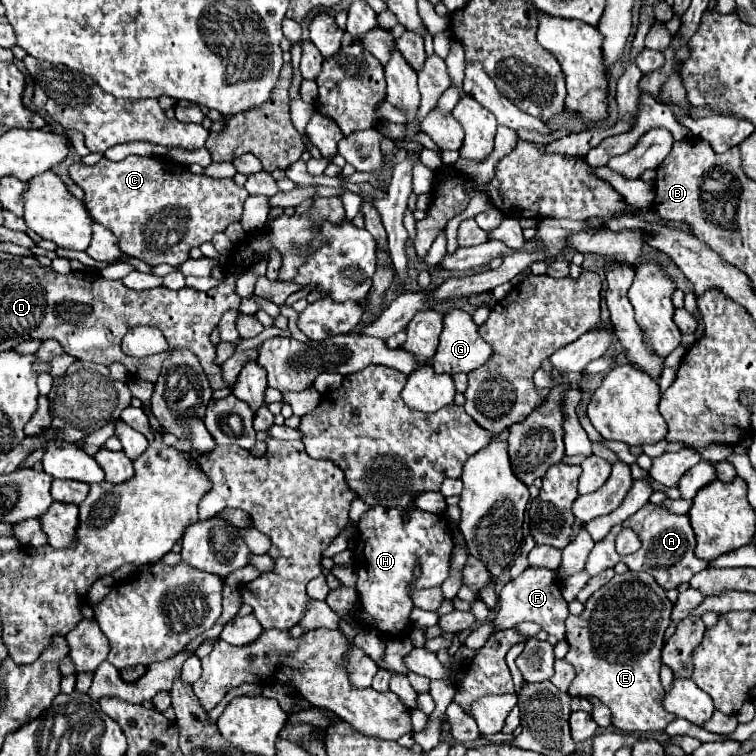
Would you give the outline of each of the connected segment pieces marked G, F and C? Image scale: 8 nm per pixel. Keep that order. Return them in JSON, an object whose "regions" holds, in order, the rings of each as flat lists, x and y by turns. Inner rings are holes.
{"regions":[[[452,308,444,314,444,328,440,334,440,346,432,358,436,372,458,374,472,372,492,356,492,348,478,336,472,316,460,308]],[[526,568,516,580,510,580,500,596,500,612,496,614,496,618,492,620,492,624,498,630,506,630,506,628,514,628,520,622,536,622,542,626,542,630,546,630,548,634,556,636,558,640,564,638,564,620,568,618,568,604,566,600,560,596,560,584,556,582,556,574,546,570,546,568]],[[128,156,122,162,112,162,102,158,94,166,72,164,70,178,84,190,86,194,86,210,90,216,108,228,116,238,118,246,124,254,144,260,150,266,156,264,170,264,180,266,188,260,188,252,194,246,210,242,216,232,224,232,228,224,240,222,244,202,248,192,234,184,232,178,210,178,192,174,190,168,176,164,166,156]]]}

